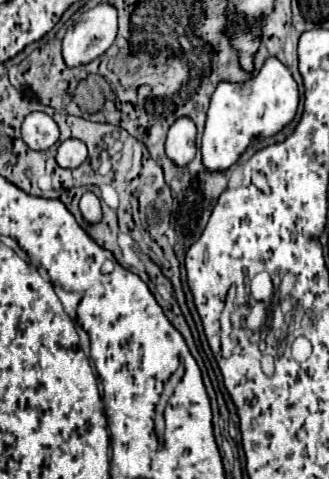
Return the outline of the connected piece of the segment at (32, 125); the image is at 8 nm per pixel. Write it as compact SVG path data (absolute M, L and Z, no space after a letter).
M30 113L22 123L22 139L28 147L42 151L52 147L58 141L58 125L56 121L46 113Z

